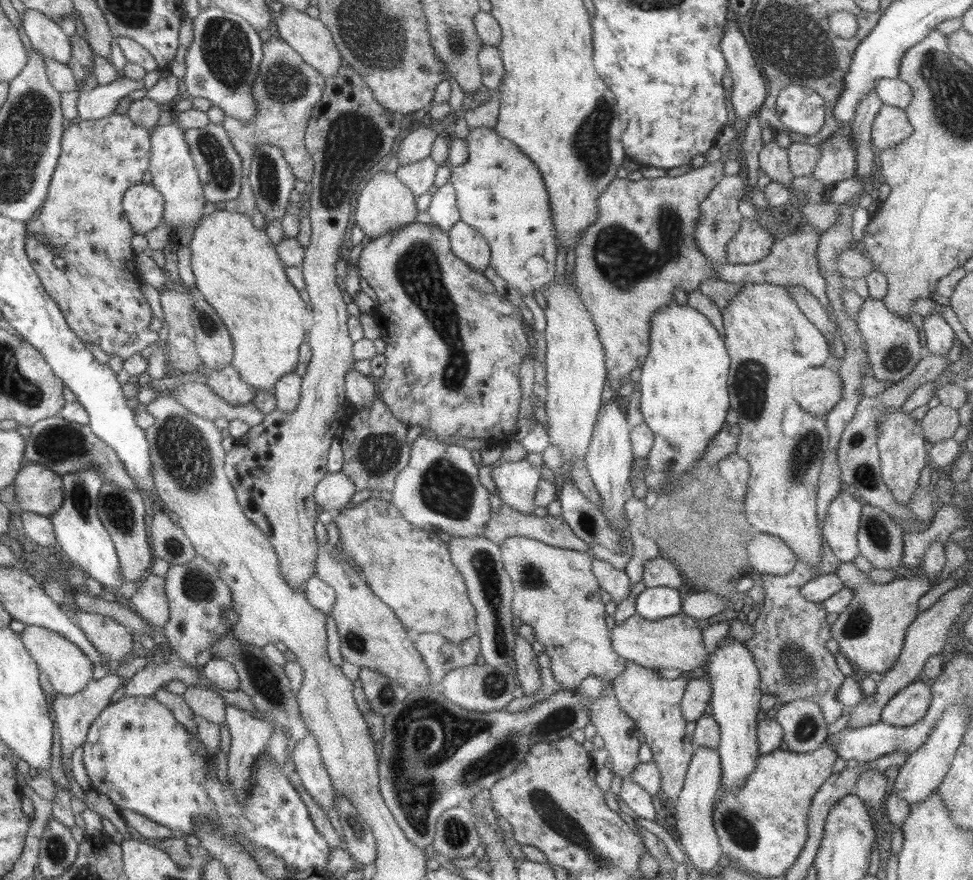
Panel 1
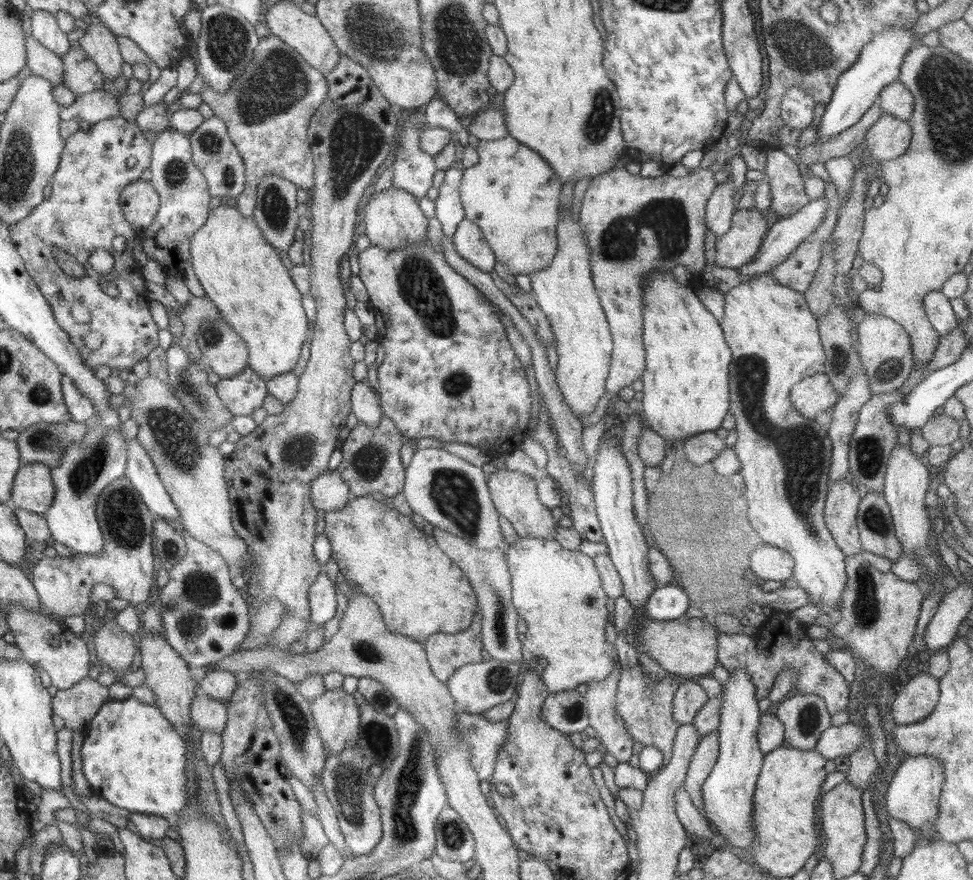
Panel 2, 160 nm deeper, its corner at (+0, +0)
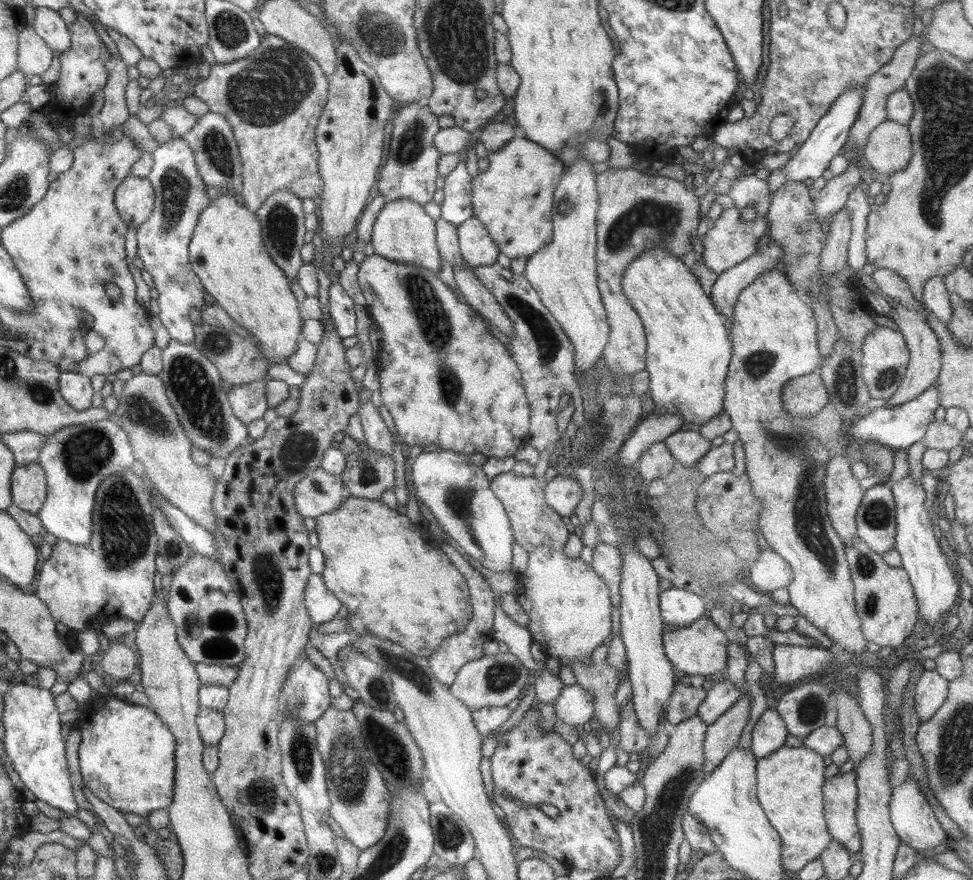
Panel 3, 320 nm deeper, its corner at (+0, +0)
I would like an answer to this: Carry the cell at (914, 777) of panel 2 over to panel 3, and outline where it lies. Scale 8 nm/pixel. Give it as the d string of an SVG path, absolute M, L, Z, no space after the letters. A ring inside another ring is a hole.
M912 773L902 784L893 787L889 809L891 823L899 840L917 850L918 854L933 853L935 848L947 840L946 832L936 819L934 811L924 797L924 793L920 791L920 785L914 780Z

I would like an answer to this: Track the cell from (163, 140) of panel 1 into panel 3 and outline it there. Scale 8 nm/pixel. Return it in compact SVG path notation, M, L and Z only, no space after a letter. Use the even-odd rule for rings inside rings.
M173 137L168 142L159 144L156 147L156 150L153 151L151 173L147 176L147 179L154 188L155 199L148 220L137 227L135 238L137 244L133 252L142 260L142 264L144 264L143 270L152 275L154 288L156 288L159 294L157 298L161 312L159 317L162 324L167 328L169 336L178 342L190 344L195 339L195 324L190 320L188 311L190 308L200 310L209 299L201 280L196 276L190 264L189 244L197 226L200 213L210 204L211 200L206 193L204 181L199 175L194 153L188 146L188 143L182 140L181 137Z

